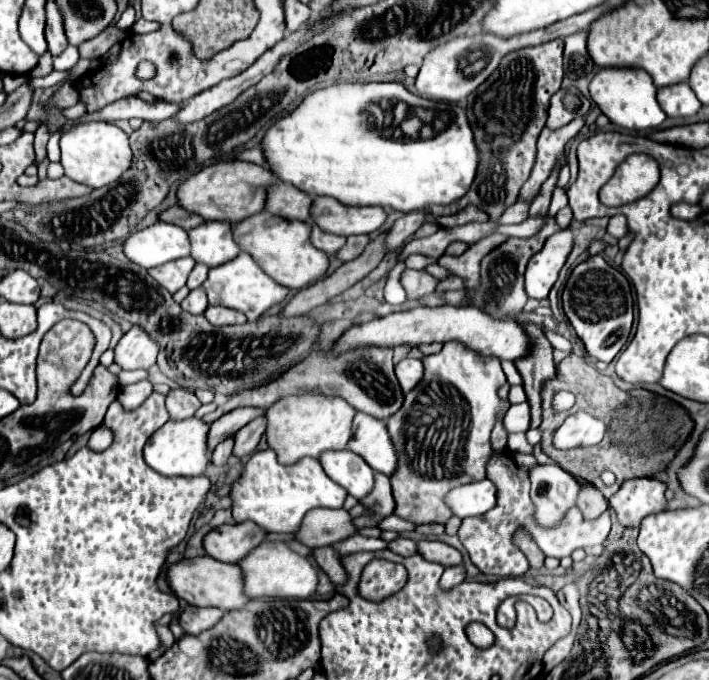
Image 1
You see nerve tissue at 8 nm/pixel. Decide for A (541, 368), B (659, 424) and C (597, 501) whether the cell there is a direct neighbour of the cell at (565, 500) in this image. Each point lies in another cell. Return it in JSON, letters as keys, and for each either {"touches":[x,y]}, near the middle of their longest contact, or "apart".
{"A":"apart","B":{"touches":[566,470]},"C":{"touches":[577,497]}}

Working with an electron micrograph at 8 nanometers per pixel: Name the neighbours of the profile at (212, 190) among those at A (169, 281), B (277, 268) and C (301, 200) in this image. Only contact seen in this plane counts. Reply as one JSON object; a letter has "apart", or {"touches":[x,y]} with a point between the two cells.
{"A":"apart","B":{"touches":[249,216]},"C":{"touches":[267,194]}}

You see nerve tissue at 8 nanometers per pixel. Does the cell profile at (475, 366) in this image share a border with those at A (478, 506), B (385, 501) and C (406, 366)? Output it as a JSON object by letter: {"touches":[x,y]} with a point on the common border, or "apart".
{"A":{"touches":[455,488]},"B":{"touches":[392,495]},"C":{"touches":[421,378]}}

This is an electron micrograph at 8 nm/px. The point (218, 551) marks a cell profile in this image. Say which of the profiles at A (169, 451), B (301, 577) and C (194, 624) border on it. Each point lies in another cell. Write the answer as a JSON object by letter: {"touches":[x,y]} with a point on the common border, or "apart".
{"A":"apart","B":{"touches":[251,551]},"C":"apart"}

